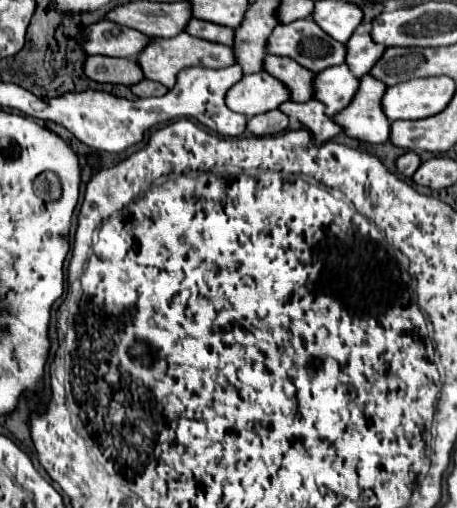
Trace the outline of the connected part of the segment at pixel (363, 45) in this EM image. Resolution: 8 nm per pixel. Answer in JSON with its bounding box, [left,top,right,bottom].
[346,32,386,78]

